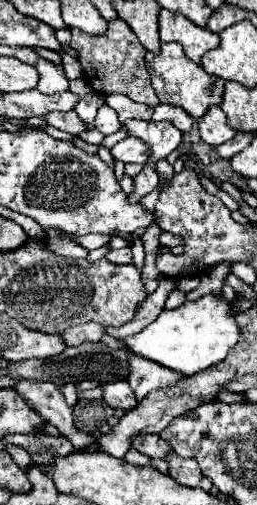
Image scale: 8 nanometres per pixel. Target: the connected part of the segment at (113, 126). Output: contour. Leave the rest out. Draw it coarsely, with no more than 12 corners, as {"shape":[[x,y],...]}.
{"shape":[[108,105],[98,109],[94,127],[102,135],[116,133],[122,125]]}

